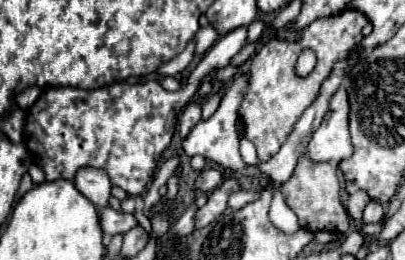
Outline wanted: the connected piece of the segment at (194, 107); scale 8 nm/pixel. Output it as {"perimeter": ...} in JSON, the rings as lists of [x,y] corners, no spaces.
{"perimeter":[[[189,103],[179,117],[179,137],[181,137],[181,141],[187,139],[187,135],[191,133],[191,129],[199,121],[201,121],[201,105],[199,103]]]}

